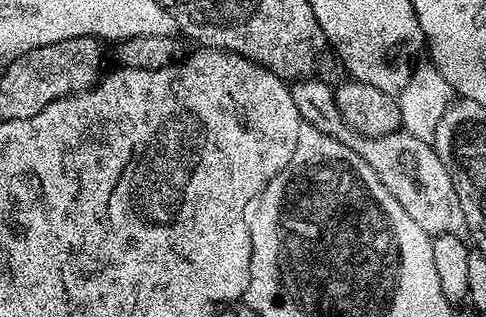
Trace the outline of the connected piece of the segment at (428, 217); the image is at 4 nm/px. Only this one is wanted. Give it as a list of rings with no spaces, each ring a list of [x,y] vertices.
[[[299,79],[290,86],[290,91],[293,103],[297,103],[300,122],[317,127],[322,133],[357,151],[357,155],[361,155],[361,159],[365,159],[365,163],[377,171],[377,179],[389,187],[389,195],[393,195],[393,199],[405,207],[405,212],[413,219],[413,223],[417,223],[417,227],[421,227],[421,231],[431,234],[432,238],[441,235],[468,236],[461,199],[457,191],[453,191],[453,179],[449,179],[449,171],[445,171],[445,163],[441,163],[434,144],[402,131],[380,137],[362,137],[345,123],[337,107],[334,88],[324,81]]]

